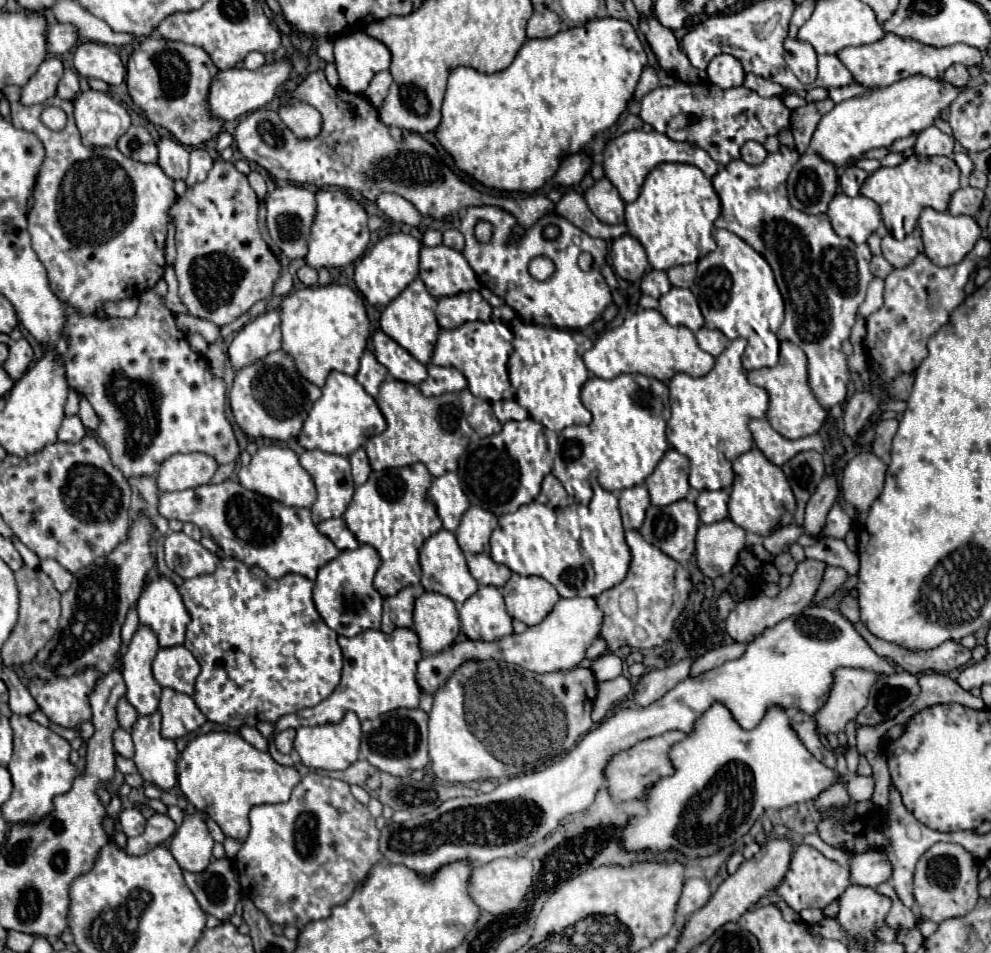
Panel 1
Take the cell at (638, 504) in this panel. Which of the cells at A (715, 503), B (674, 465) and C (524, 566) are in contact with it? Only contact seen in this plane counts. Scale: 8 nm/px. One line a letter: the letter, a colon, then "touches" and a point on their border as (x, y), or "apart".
A: apart
B: touches (648, 493)
C: touches (620, 512)

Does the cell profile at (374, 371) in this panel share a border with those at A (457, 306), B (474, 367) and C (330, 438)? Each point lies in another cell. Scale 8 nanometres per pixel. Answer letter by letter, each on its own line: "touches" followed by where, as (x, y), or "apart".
A: apart
B: apart
C: touches (362, 388)

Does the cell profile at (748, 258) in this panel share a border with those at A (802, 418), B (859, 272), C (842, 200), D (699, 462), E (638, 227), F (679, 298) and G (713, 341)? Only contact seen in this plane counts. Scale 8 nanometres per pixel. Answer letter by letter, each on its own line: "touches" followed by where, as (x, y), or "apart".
A: touches (769, 366)
B: touches (742, 239)
C: apart
D: touches (743, 351)
E: touches (712, 250)
F: touches (701, 311)
G: touches (719, 330)

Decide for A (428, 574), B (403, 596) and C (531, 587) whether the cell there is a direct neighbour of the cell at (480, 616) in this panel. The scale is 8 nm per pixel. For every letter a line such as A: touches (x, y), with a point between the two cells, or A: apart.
A: touches (470, 596)
B: apart
C: touches (505, 604)

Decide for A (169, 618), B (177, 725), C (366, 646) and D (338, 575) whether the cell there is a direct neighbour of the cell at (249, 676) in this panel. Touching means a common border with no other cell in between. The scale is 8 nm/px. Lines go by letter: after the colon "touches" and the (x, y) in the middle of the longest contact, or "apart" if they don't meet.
A: touches (187, 612)
B: touches (198, 708)
C: touches (333, 689)
D: touches (320, 614)

